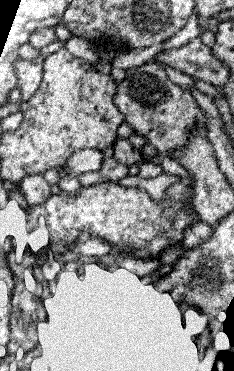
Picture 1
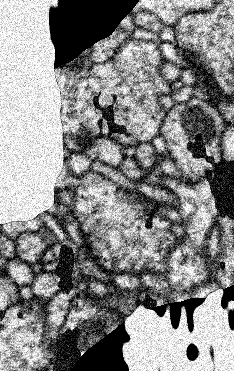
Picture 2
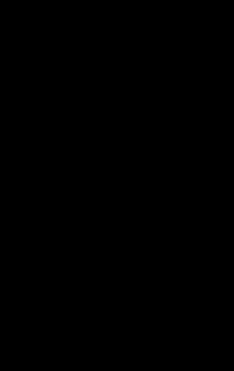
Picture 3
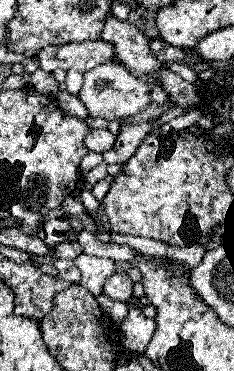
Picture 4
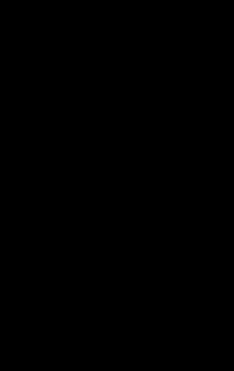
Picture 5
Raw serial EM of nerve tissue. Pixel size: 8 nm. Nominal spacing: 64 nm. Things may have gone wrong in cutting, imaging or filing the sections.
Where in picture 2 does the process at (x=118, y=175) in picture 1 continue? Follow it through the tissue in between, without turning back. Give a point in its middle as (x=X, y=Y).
(x=129, y=168)

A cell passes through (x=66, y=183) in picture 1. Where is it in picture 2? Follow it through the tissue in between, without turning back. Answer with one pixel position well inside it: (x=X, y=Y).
(x=79, y=162)

